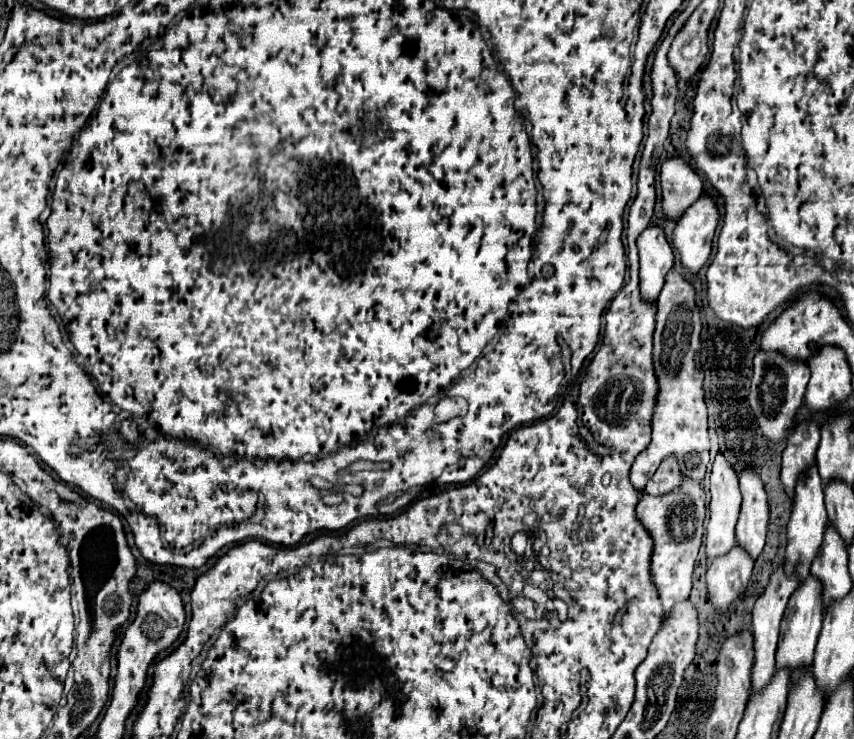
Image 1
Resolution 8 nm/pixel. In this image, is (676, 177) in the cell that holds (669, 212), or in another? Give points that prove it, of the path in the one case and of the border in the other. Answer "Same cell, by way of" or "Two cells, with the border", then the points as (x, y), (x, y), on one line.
Same cell, by way of (680, 194)

